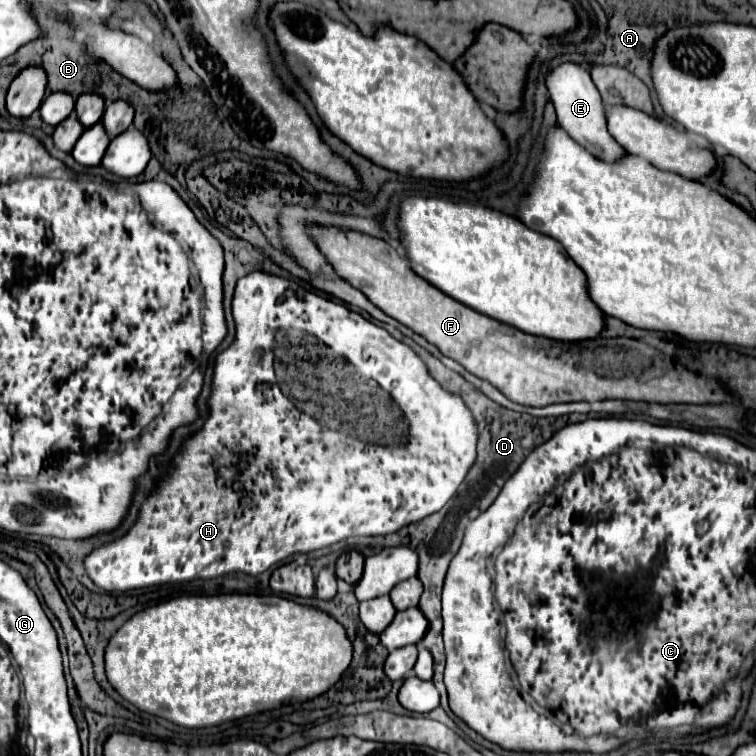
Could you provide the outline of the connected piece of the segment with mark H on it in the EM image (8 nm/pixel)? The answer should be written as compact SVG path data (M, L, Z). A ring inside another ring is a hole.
M260 270L250 272L238 280L234 300L232 300L232 314L236 320L236 332L240 332L240 334L232 342L232 346L226 348L216 358L214 392L212 392L212 400L210 400L210 418L204 422L204 428L198 434L194 434L194 438L190 438L184 444L182 452L174 458L174 466L162 478L162 482L158 486L160 490L154 492L148 500L144 500L144 504L140 508L140 518L130 528L130 532L124 538L116 538L114 542L96 548L84 560L88 576L94 580L94 584L98 584L104 590L132 590L132 588L166 584L166 582L216 578L216 576L224 576L230 572L244 572L244 574L256 576L256 574L262 574L264 570L268 570L272 564L292 556L294 552L310 552L310 550L340 542L348 536L376 536L376 534L396 532L398 528L402 528L414 520L422 520L422 518L438 512L438 508L442 508L446 504L446 500L450 500L450 496L454 496L454 492L466 478L466 472L474 464L478 434L476 434L476 424L474 424L474 418L470 416L470 410L460 400L460 396L442 390L442 386L428 374L426 364L422 364L422 360L410 346L392 338L384 328L368 322L358 312L352 312L338 302L332 302L324 296L318 296L318 294L298 286L294 280L280 278L280 276L274 276L268 272L260 272Z

